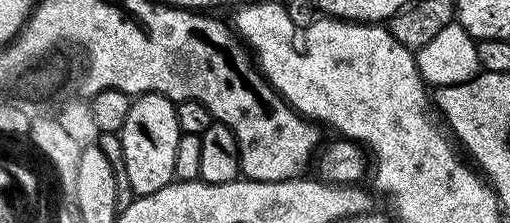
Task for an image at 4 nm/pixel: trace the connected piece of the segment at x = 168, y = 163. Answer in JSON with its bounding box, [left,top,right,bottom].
[121,93,182,197]

